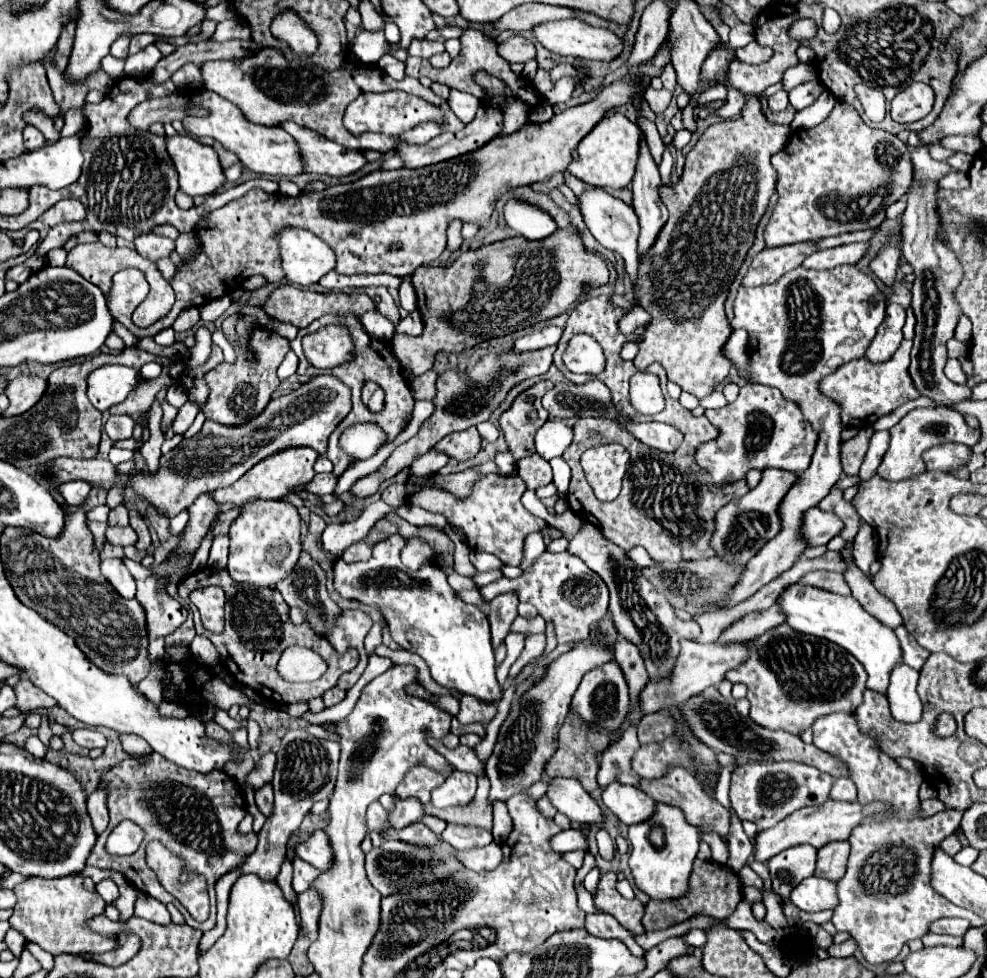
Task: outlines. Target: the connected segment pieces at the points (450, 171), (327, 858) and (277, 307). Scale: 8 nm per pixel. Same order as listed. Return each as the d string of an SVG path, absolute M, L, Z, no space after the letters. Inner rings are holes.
M667 38L663 48L659 48L659 52L647 60L647 64L639 64L627 72L623 80L601 88L593 100L575 108L567 108L545 124L527 124L511 136L493 138L489 144L471 154L451 158L435 166L423 166L415 170L377 170L357 182L329 186L325 190L299 194L297 198L287 198L279 192L267 194L261 188L253 188L245 196L211 212L195 226L199 252L177 266L177 272L171 280L177 300L169 316L165 316L165 322L155 322L143 330L133 324L131 314L147 298L149 292L149 284L143 272L135 268L119 270L113 276L113 286L107 294L109 312L117 322L121 322L141 340L173 326L181 310L203 306L209 300L225 296L253 274L261 274L267 282L275 284L285 277L277 242L277 234L283 228L309 230L325 244L329 244L337 254L339 274L387 272L401 278L411 276L417 266L433 262L443 254L447 246L445 232L451 220L457 218L463 222L475 222L485 228L499 196L511 188L529 186L533 182L547 180L557 172L565 172L573 160L573 150L595 128L595 124L599 124L599 120L603 120L611 108L615 110L625 106L633 102L635 96L643 94L651 80L661 76L669 62L671 40ZM393 242L399 242L401 250L391 252L389 244Z
M317 830L307 842L299 844L295 848L295 854L299 858L303 858L305 862L313 864L315 868L319 868L321 872L331 868L331 864L335 862L333 854L331 854L331 842L327 840L327 834L323 830Z
M281 284L281 286L277 286L267 296L267 300L265 300L265 304L261 308L273 320L287 322L287 324L293 324L297 328L307 328L313 320L317 320L317 318L321 318L325 314L347 314L347 312L355 312L355 314L363 316L365 312L373 310L375 304L373 304L373 300L367 294L357 294L357 296L347 296L343 292L321 294L321 292L311 292L311 290L299 290L299 288L291 286L291 284Z

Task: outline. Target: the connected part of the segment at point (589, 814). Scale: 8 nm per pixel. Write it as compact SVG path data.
M553 778L547 796L551 798L553 806L573 822L591 826L605 822L599 804L583 790L579 780L575 778Z

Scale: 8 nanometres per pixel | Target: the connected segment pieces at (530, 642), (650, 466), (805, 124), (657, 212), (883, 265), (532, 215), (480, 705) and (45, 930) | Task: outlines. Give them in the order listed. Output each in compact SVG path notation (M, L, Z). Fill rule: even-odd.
M533 634L533 636L527 636L527 638L525 638L525 648L523 648L521 656L517 658L517 662L513 664L513 668L511 668L511 672L509 672L511 678L519 676L519 672L521 672L529 662L533 662L537 656L541 656L541 654L545 652L545 644L547 644L545 634Z
M667 396L665 412L659 412L655 416L643 416L643 420L657 420L667 422L683 432L683 444L675 452L659 452L653 448L647 448L639 440L635 440L629 432L619 428L613 420L607 418L581 418L573 430L575 438L573 444L565 450L563 458L571 466L571 486L567 492L567 502L571 510L585 522L591 522L591 514L595 518L595 524L601 528L601 532L607 536L607 540L615 542L623 550L631 550L633 546L643 546L649 556L655 562L677 562L677 560L701 560L715 556L715 550L711 544L711 532L715 530L715 514L721 506L725 506L731 498L739 498L749 492L747 480L735 480L727 484L715 484L705 482L703 468L699 468L693 460L695 448L699 444L705 444L719 436L719 430L705 418L695 418L689 410L685 410L677 400ZM591 432L597 432L597 438L589 438ZM617 442L623 444L629 454L629 468L623 478L623 490L621 496L613 502L599 502L585 478L585 472L579 464L579 456L588 448Z
M825 90L809 108L803 108L795 114L795 120L791 122L791 128L801 130L801 128L813 128L813 126L821 124L829 116L829 112L833 110L835 102L837 100L831 96L831 92Z
M643 142L639 168L633 178L633 210L639 216L639 228L641 228L637 242L639 258L649 252L663 224L667 222L667 206L659 196L659 186L661 186L661 178L657 164L653 162L647 144Z
M891 238L889 244L881 250L881 254L871 262L871 270L881 278L883 284L887 286L895 284L895 272L897 272L899 258L901 258L901 250L897 248L895 240Z
M509 200L505 204L505 220L509 228L527 240L543 240L557 230L555 222L543 210L519 200Z
M463 696L461 700L461 710L457 714L457 720L461 724L473 724L473 722L481 722L481 724L489 724L497 714L497 708L479 700L473 700L473 696Z
M67 876L59 880L39 880L39 878L29 878L21 882L21 888L13 888L17 894L17 906L13 910L13 916L9 918L11 926L17 928L19 932L25 934L29 942L39 944L45 952L57 956L57 954L75 954L75 952L107 952L109 948L117 948L117 936L99 936L99 932L93 932L87 928L87 922L105 912L105 900L99 896L97 890L87 890L83 886L83 876Z

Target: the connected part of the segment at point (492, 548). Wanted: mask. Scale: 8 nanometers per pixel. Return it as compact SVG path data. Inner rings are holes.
M491 474L491 476L483 476L475 484L475 490L467 500L459 500L441 488L423 488L421 492L413 494L409 502L429 512L445 514L451 524L459 526L465 532L467 542L473 550L489 552L497 556L503 564L517 566L521 562L521 546L525 536L529 532L537 532L535 528L539 528L539 520L541 520L533 516L529 510L525 510L525 506L521 504L523 492L525 492L525 482L519 476ZM515 554L519 554L519 560L515 560Z

